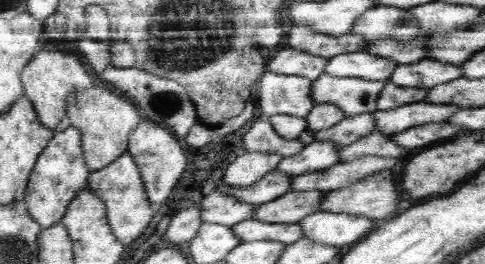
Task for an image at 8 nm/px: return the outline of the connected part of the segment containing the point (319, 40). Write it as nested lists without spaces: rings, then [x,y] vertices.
[[[305,25],[291,28],[287,45],[299,51],[332,58],[347,52],[361,51],[370,45],[370,41],[351,32],[338,36],[319,33],[315,28]]]

